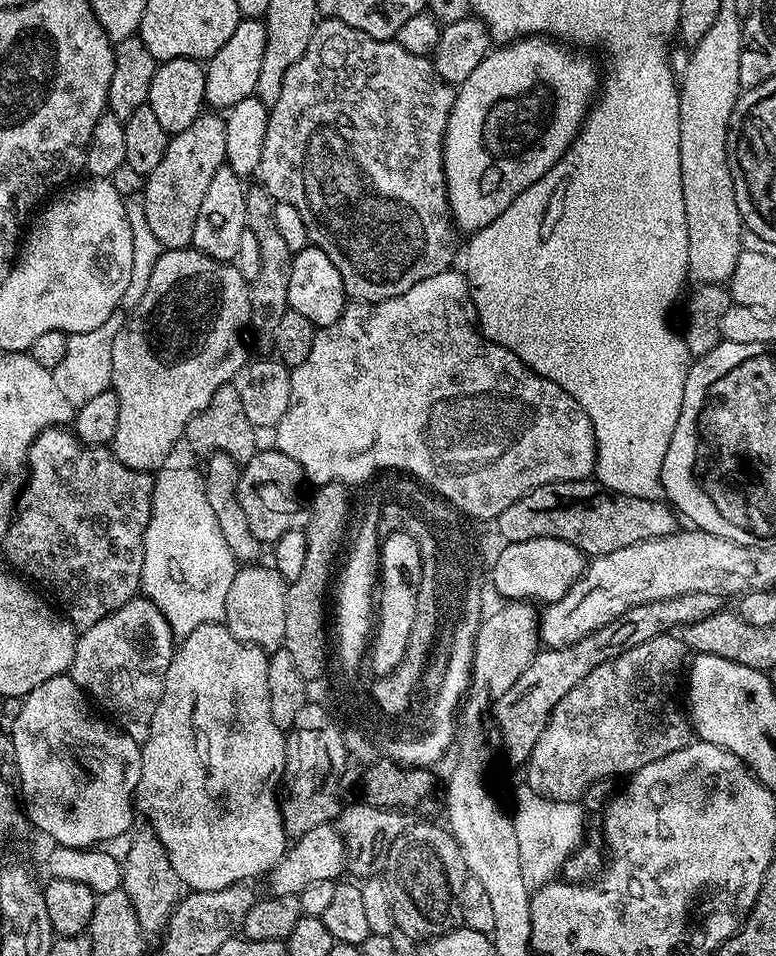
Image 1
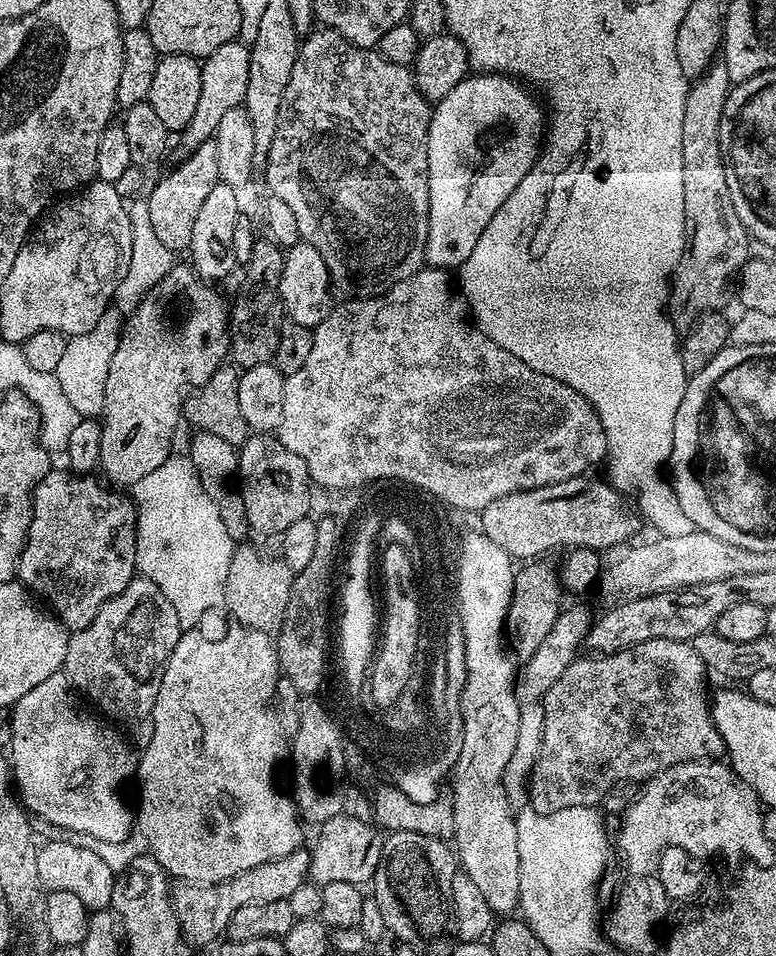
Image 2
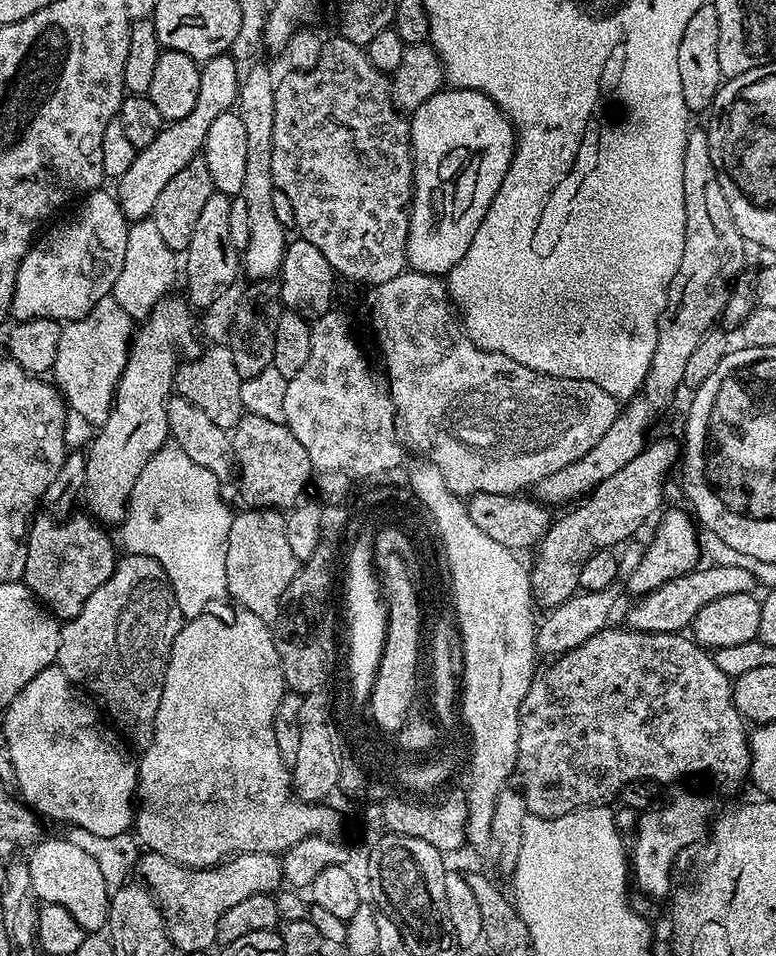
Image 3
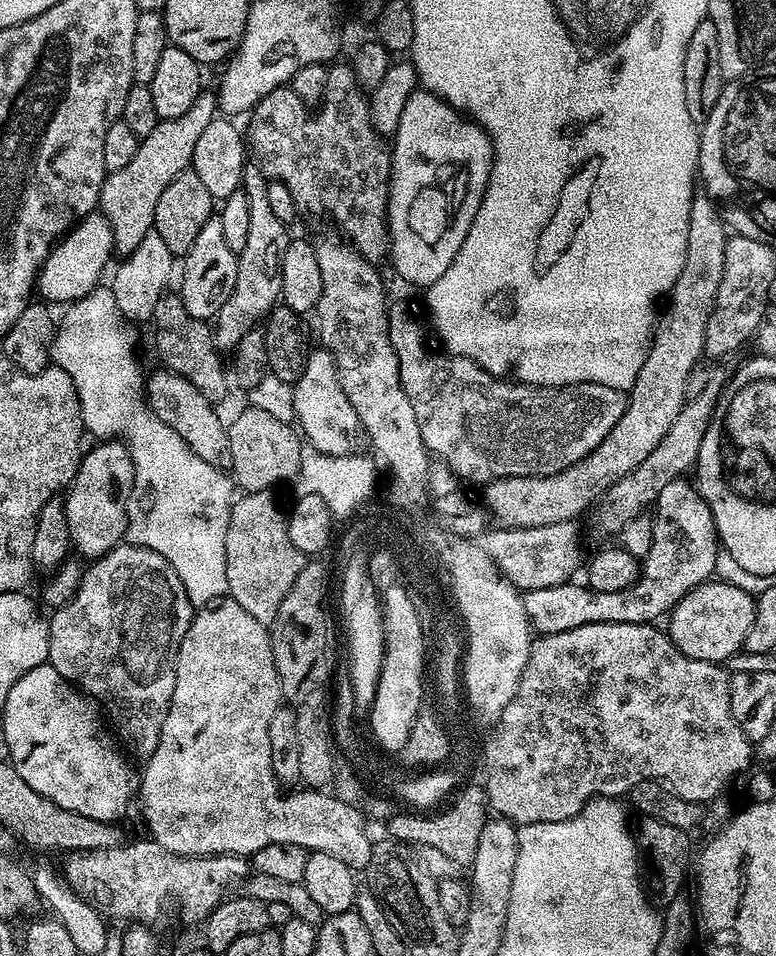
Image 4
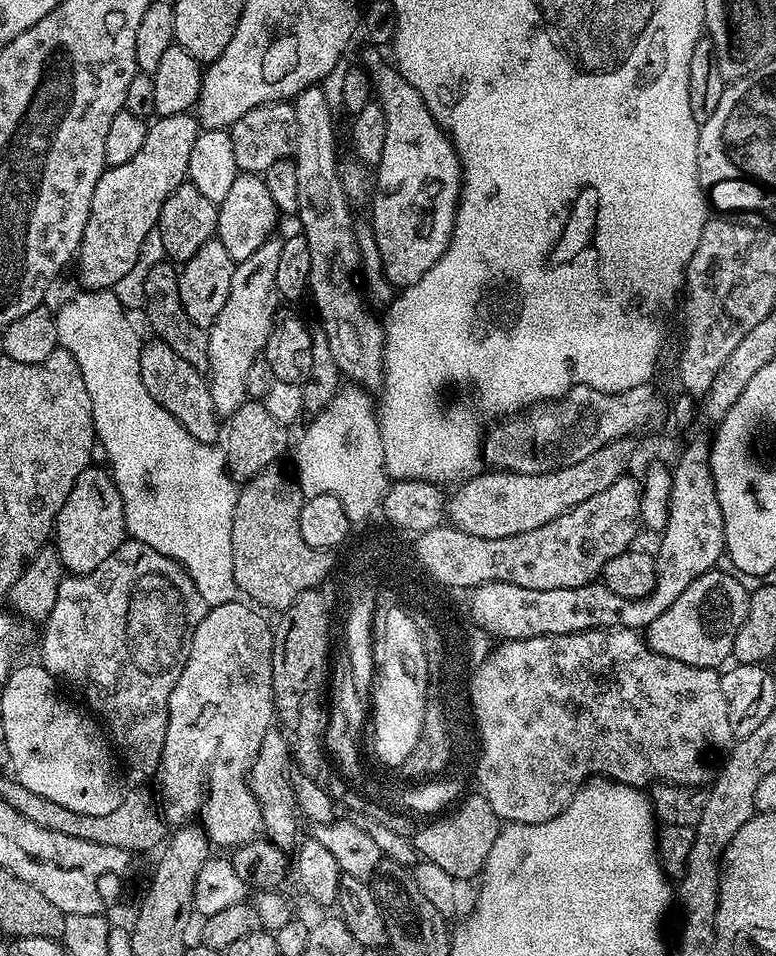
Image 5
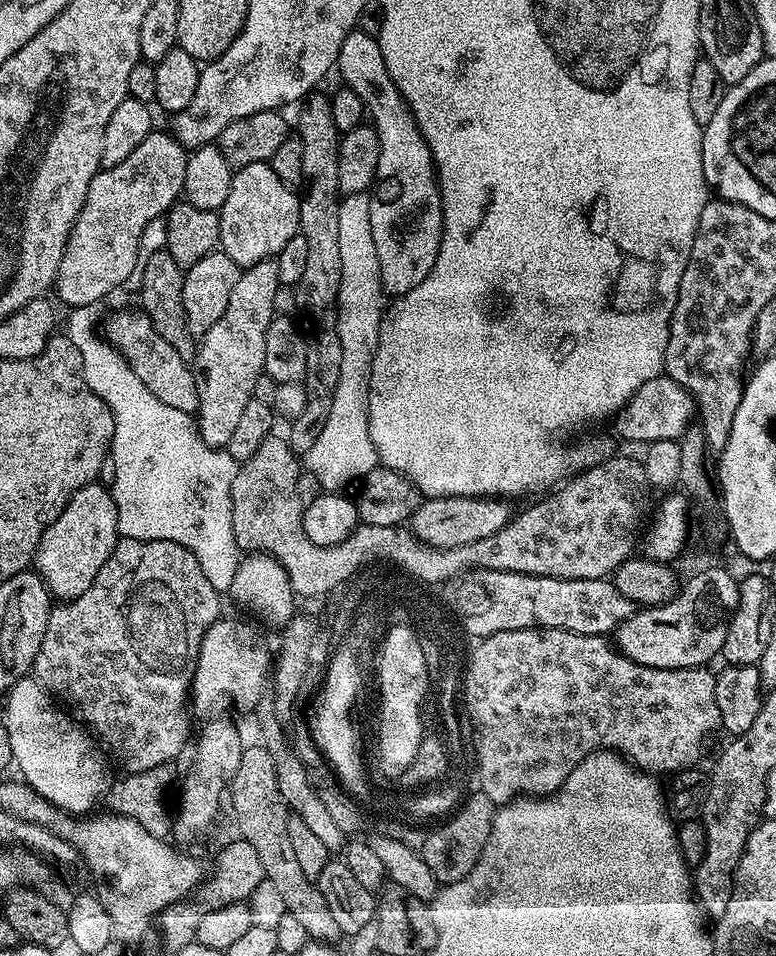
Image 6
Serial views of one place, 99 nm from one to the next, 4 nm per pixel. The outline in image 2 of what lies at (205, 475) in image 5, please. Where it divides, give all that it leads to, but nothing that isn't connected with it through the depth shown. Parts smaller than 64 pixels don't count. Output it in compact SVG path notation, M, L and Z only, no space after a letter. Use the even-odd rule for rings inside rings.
M115 310L106 311L94 326L94 330L69 339L66 351L58 361L58 370L55 374L62 384L63 393L74 409L78 410L81 418L96 418L103 413L106 374L110 374L110 358L114 358L114 350L118 350L121 331L121 313ZM184 454L168 457L158 470L134 486L136 506L136 567L166 598L178 614L181 629L191 628L202 614L224 604L224 583L230 570L234 542L218 515L218 506L206 494L200 473Z

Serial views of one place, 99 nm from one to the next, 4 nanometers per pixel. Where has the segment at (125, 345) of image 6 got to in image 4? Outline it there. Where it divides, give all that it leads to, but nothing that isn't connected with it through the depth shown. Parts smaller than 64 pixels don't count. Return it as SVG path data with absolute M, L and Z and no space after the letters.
M163 366L157 367L157 372L147 373L146 376L146 403L152 412L170 426L182 437L182 442L202 458L202 462L210 462L210 466L221 470L231 469L230 450L228 449L228 430L225 421L220 421L216 413L217 405L194 386L194 382L186 382L182 374L171 372Z

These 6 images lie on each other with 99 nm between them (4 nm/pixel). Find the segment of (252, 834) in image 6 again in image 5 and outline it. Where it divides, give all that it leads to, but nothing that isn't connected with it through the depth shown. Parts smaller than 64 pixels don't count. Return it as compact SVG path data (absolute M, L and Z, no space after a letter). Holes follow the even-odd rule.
M273 726L266 730L262 737L262 746L258 746L258 754L250 766L247 774L248 788L251 790L260 811L260 826L263 835L277 844L282 849L288 850L297 843L296 820L296 799L292 786L292 773L294 771L294 752L290 747L290 740L283 736ZM293 843L293 844L292 844ZM292 844L292 845L291 845Z

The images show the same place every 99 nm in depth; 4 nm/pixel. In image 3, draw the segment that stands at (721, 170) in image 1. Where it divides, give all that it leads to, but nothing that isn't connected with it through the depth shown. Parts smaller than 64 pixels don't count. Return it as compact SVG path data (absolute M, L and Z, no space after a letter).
M693 127L686 138L686 154L682 154L682 194L686 206L686 246L682 250L682 262L678 262L678 274L674 274L668 287L666 306L658 322L658 346L654 346L654 358L650 362L643 389L617 411L616 421L610 426L610 430L606 430L606 434L602 434L598 446L594 446L590 454L582 454L578 462L570 462L570 466L562 466L562 470L554 470L554 474L538 481L534 486L534 496L545 506L568 503L571 505L585 499L599 484L606 482L606 478L618 474L618 470L622 470L626 462L634 462L634 458L638 458L649 439L648 427L655 422L656 415L671 402L672 391L683 385L686 362L690 359L694 346L702 342L706 333L713 331L715 324L712 323L723 317L732 286L743 273L740 271L744 268L746 241L734 222L734 214L730 214L730 202L726 202L726 194L722 194L722 182L718 182L714 158L710 158L708 134L703 127Z

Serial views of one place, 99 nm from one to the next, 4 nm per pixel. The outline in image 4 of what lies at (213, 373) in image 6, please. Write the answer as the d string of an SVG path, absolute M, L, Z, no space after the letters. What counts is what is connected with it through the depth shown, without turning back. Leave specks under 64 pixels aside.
M255 162L245 163L244 183L242 190L246 194L246 202L250 202L250 226L246 229L246 246L238 253L236 261L238 262L238 278L234 278L234 290L222 306L220 315L214 320L214 335L216 338L216 347L221 350L231 349L240 341L242 334L246 334L250 329L257 327L267 317L273 308L277 307L280 300L280 291L282 290L282 258L286 254L286 246L290 239L289 225L282 223L273 213L270 206L266 190L269 186L269 179L264 175L260 165Z

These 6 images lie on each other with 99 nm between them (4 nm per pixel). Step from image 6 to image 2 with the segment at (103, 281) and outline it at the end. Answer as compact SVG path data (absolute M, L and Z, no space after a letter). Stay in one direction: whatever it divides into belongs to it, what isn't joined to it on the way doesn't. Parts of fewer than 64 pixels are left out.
M234 39L226 46L218 46L218 50L214 50L214 54L203 57L200 66L202 91L198 97L198 106L194 110L194 118L190 118L190 122L178 136L185 153L193 152L198 146L202 146L202 142L213 139L226 110L234 110L243 105L246 98L246 81L250 78L248 50L247 43Z

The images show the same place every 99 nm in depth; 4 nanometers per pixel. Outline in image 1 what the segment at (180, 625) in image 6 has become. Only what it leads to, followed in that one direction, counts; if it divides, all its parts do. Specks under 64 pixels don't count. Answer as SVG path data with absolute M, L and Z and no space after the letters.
M137 598L126 602L126 606L114 610L114 614L102 618L102 622L94 622L94 626L83 629L77 635L70 675L72 681L85 694L101 709L105 708L103 711L127 736L143 742L150 734L154 710L158 710L158 702L164 693L164 679L172 661L173 651L174 637L162 610L158 610L158 606L154 606L154 602L150 599Z

